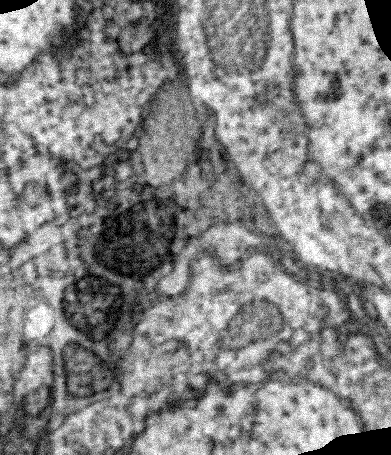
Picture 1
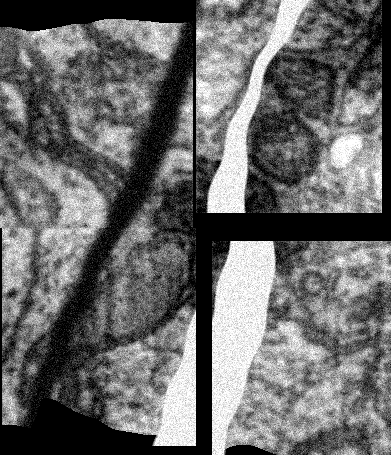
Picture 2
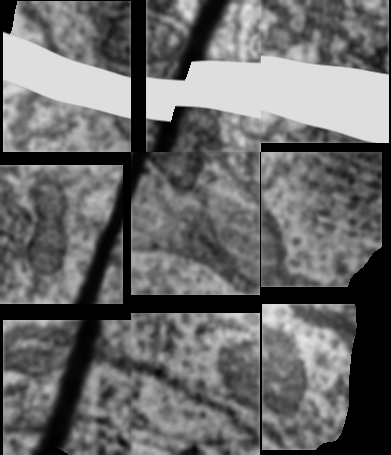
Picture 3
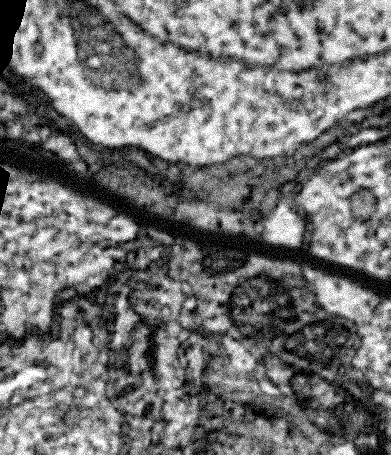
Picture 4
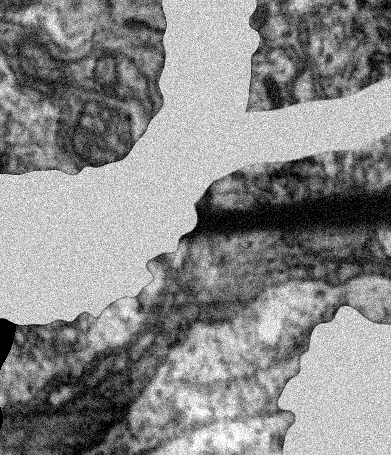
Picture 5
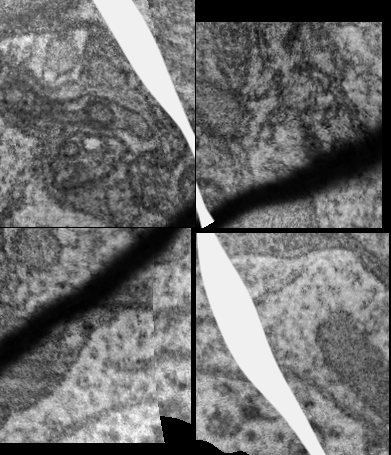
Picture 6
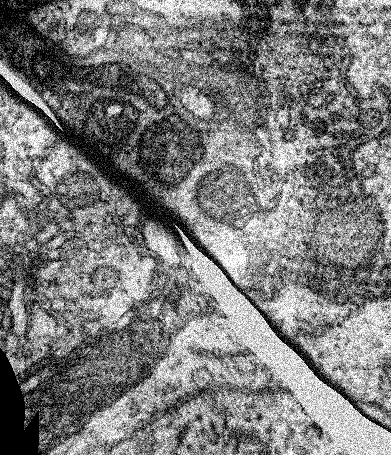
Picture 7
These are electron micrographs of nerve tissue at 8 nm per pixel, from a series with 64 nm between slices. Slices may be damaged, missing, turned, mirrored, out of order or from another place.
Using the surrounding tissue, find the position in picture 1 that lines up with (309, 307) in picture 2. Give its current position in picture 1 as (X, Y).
(83, 179)

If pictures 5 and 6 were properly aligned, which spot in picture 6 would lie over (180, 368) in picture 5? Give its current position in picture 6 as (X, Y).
(103, 346)

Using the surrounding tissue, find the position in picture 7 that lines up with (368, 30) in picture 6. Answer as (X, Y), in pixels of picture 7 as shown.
(372, 25)

